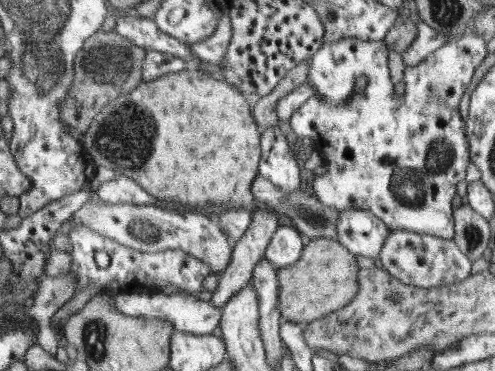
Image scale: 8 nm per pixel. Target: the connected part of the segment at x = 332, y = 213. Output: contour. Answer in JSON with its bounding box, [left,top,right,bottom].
[253,174,340,240]

